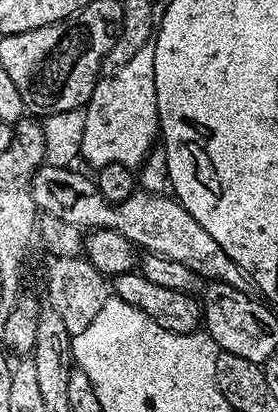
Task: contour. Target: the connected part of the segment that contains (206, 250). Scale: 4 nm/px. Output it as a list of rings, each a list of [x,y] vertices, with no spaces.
[[[43,165],[32,177],[30,196],[43,216],[59,218],[81,229],[107,227],[128,237],[135,248],[143,252],[163,255],[165,259],[188,265],[188,269],[201,275],[203,280],[227,283],[241,291],[251,290],[250,276],[244,274],[240,265],[236,265],[236,261],[232,261],[224,249],[220,249],[220,244],[205,231],[204,225],[200,225],[200,221],[196,221],[196,217],[192,217],[192,213],[188,213],[188,209],[184,209],[177,199],[166,193],[135,189],[122,203],[109,203],[90,175],[81,175],[74,170],[73,166]]]

